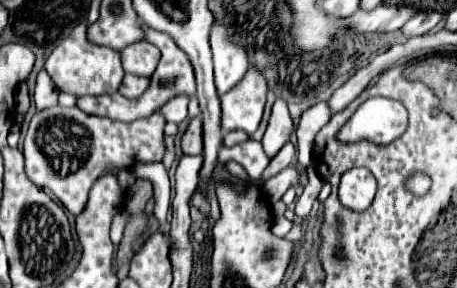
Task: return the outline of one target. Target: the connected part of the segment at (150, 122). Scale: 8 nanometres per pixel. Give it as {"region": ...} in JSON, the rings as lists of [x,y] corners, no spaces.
{"region":[[[49,107],[43,111],[37,111],[31,119],[27,137],[25,137],[25,171],[29,179],[39,185],[41,189],[49,189],[73,215],[79,215],[85,211],[89,189],[93,187],[93,181],[101,179],[103,175],[117,175],[121,169],[129,169],[131,165],[139,163],[157,163],[163,159],[165,153],[165,117],[161,117],[159,111],[151,113],[149,117],[121,123],[113,121],[109,117],[97,117],[81,111],[79,107]]]}

